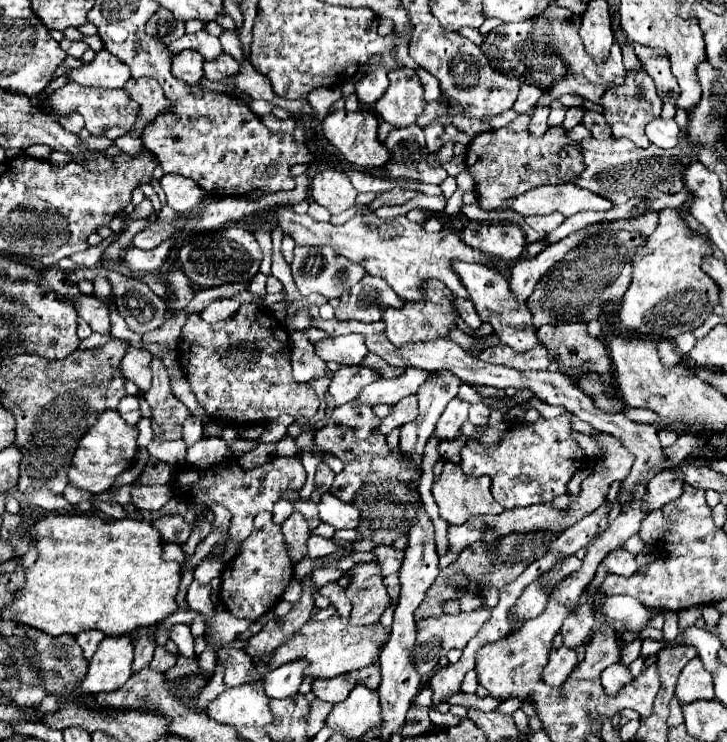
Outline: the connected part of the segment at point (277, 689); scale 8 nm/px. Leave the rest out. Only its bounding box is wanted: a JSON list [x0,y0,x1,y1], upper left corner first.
[265,661,307,699]

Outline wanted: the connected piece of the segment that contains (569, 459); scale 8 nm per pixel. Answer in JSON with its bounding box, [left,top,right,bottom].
[459,415,585,509]

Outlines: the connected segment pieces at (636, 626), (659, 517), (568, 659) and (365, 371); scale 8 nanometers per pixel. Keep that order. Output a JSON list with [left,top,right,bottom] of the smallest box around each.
[[601,595,653,631],[639,513,667,543],[543,647,577,687],[329,365,379,405]]

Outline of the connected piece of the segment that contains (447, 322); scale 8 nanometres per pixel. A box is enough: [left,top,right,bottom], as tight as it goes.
[383,279,457,347]

